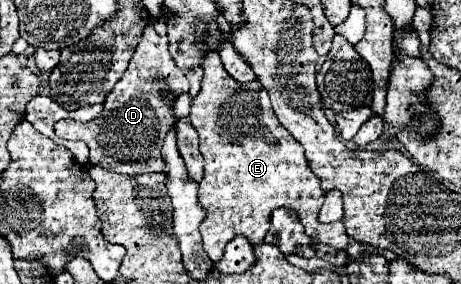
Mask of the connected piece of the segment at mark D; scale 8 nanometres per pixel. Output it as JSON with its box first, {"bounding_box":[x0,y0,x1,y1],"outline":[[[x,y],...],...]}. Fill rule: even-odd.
{"bounding_box":[56,24,190,176],"outline":[[[148,24],[134,50],[126,74],[116,82],[112,92],[106,96],[102,118],[90,124],[60,120],[56,124],[56,134],[60,138],[68,134],[70,140],[86,142],[90,148],[90,164],[94,166],[102,166],[106,170],[114,170],[118,174],[128,174],[128,176],[146,172],[164,172],[166,166],[162,166],[160,148],[166,130],[174,126],[174,118],[170,112],[170,104],[160,96],[160,86],[154,84],[154,76],[166,78],[168,88],[174,96],[180,96],[190,88],[186,76],[182,74],[182,70],[178,70],[176,62],[168,52],[168,38],[158,36],[154,26]]]}

